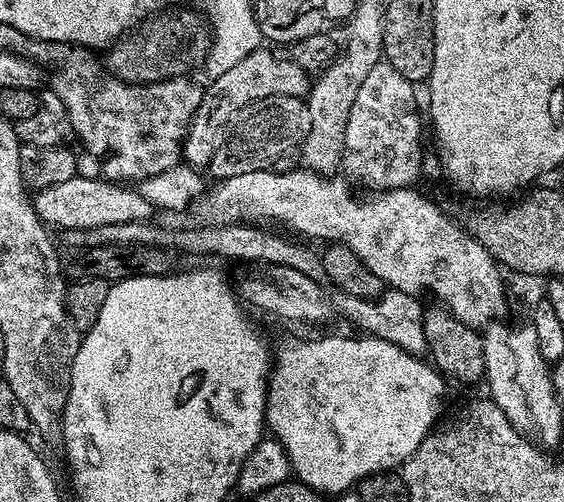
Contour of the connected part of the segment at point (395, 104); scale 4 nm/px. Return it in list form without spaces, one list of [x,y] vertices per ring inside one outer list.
[[[379,61],[372,69],[372,73],[368,73],[368,77],[364,77],[364,85],[360,85],[360,93],[356,93],[356,101],[352,101],[352,113],[348,113],[348,129],[344,133],[344,153],[342,154],[342,167],[345,174],[359,188],[367,187],[365,190],[370,193],[377,193],[380,191],[392,191],[400,189],[401,187],[414,187],[417,184],[417,179],[422,175],[422,123],[424,127],[424,119],[418,116],[418,103],[414,100],[414,91],[416,91],[415,84],[410,83],[404,77],[400,77],[400,73],[396,73],[396,69],[392,69],[392,65],[385,61]]]

